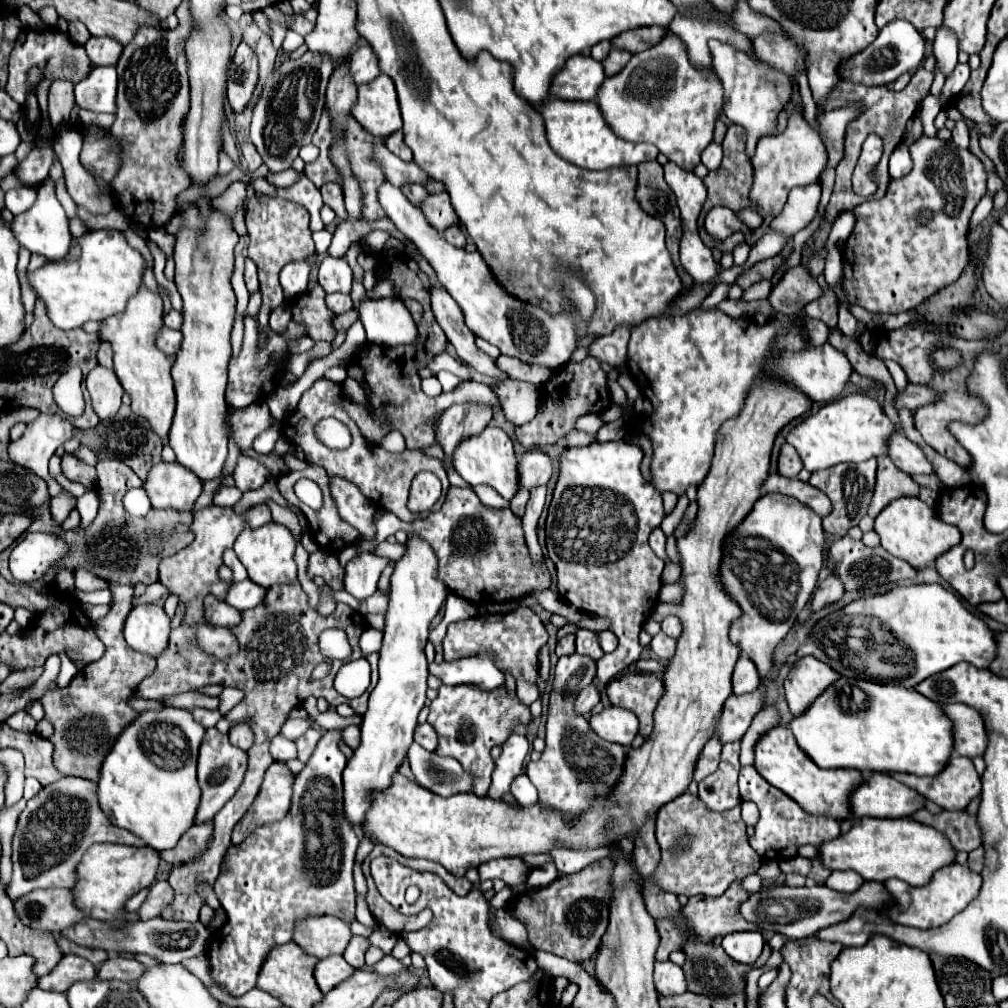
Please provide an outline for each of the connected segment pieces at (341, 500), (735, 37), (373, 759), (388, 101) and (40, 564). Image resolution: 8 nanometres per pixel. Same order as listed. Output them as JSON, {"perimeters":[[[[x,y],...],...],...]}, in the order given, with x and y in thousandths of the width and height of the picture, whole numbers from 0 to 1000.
{"perimeters":[[[[325,471],[325,475],[327,489],[333,497],[337,513],[349,523],[353,523],[363,537],[371,535],[373,523],[369,521],[369,511],[373,509],[373,503],[369,501],[369,497],[365,497],[365,493],[361,493],[351,479],[345,479],[343,475],[331,471]]],[[[673,15],[663,29],[671,33],[681,45],[683,45],[683,55],[688,59],[688,64],[704,64],[704,51],[702,51],[702,39],[714,39],[718,43],[724,43],[732,49],[738,49],[746,53],[746,45],[742,45],[742,37],[728,31],[722,25],[716,23],[696,23],[688,17],[677,17]]],[[[405,533],[403,551],[391,561],[391,570],[387,574],[387,600],[377,644],[377,676],[365,693],[365,705],[357,721],[359,735],[341,763],[341,801],[349,818],[357,818],[361,814],[361,807],[367,799],[365,789],[387,779],[389,767],[393,767],[409,737],[415,707],[423,695],[425,658],[421,640],[425,636],[425,620],[446,588],[440,578],[433,574],[433,561],[435,557],[431,547],[415,533]]],[[[385,74],[373,76],[365,84],[357,84],[351,104],[351,118],[371,136],[387,136],[399,128],[399,116],[391,82]]],[[[28,529],[10,551],[10,566],[20,578],[40,574],[54,559],[65,551],[65,541],[60,533],[48,529]]]]}

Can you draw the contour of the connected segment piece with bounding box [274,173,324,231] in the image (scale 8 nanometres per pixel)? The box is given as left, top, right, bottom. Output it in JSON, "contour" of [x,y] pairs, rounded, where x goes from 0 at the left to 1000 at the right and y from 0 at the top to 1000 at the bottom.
{"contour":[[[298,172],[296,180],[292,184],[276,188],[272,195],[280,195],[284,199],[292,199],[292,201],[300,203],[308,211],[308,229],[321,227],[321,221],[317,217],[317,207],[321,203],[317,188],[310,180],[306,180],[306,176],[302,176],[302,172]]]}

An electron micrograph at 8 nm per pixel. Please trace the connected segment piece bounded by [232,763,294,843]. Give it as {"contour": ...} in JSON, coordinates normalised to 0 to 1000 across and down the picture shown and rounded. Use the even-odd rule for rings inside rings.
{"contour":[[[270,757],[264,763],[254,795],[248,799],[246,807],[234,816],[234,822],[230,824],[230,836],[242,834],[242,830],[246,830],[250,822],[276,814],[278,811],[282,811],[282,807],[286,807],[290,775],[292,769],[286,765],[282,757]]]}

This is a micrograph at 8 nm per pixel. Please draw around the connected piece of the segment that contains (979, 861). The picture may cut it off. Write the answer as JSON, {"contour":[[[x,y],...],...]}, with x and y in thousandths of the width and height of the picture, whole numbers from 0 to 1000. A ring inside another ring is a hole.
{"contour":[[[970,840],[960,846],[960,860],[968,866],[974,866],[976,862],[976,840]]]}

